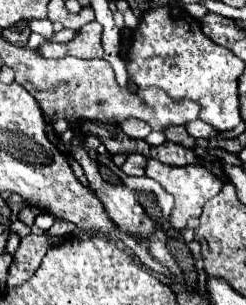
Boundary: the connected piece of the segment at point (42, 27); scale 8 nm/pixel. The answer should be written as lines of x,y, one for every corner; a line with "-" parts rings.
32,18
32,20
28,20
28,26
30,26
32,32
42,34
44,38
50,38
50,36
54,34
54,30
52,30
52,22
50,22
50,20
36,20
36,18

